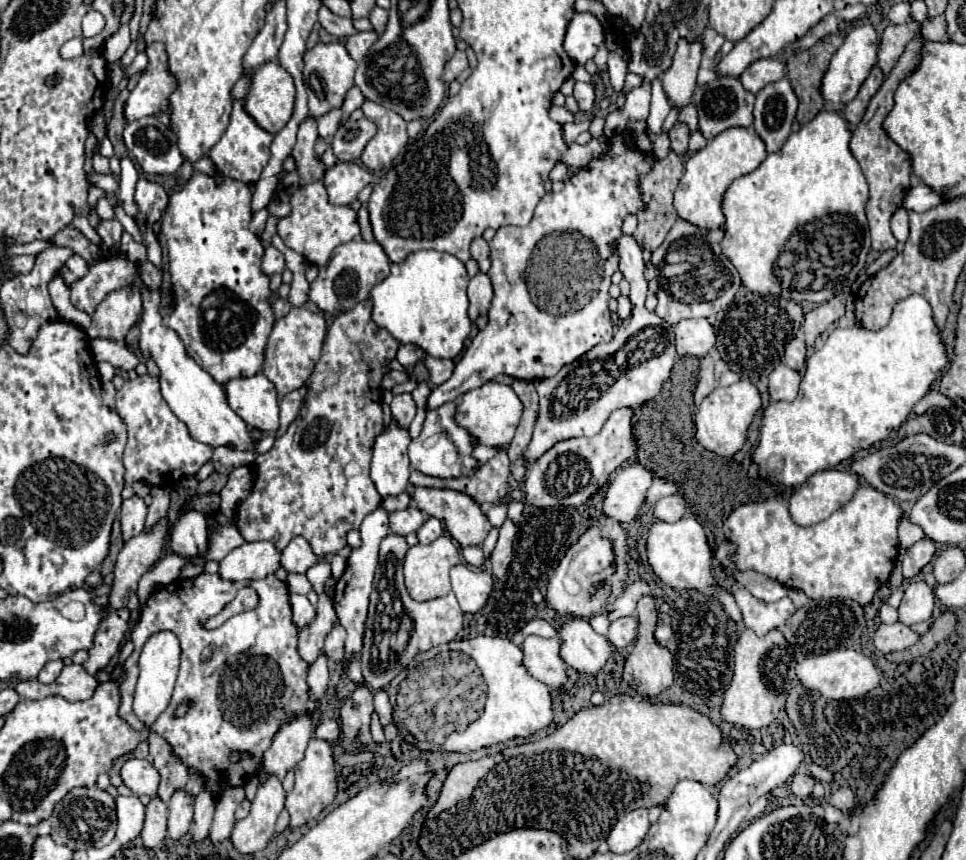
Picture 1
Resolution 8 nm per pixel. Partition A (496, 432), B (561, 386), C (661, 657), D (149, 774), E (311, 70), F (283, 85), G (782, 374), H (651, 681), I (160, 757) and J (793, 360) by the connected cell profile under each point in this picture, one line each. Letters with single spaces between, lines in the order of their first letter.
A
B
C H
D
E
F
G
I
J

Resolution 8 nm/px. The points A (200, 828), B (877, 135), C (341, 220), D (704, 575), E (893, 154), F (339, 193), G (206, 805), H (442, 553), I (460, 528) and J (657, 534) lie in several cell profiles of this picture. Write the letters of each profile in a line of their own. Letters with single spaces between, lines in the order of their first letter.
A G
B E
C
D J
F
H
I

